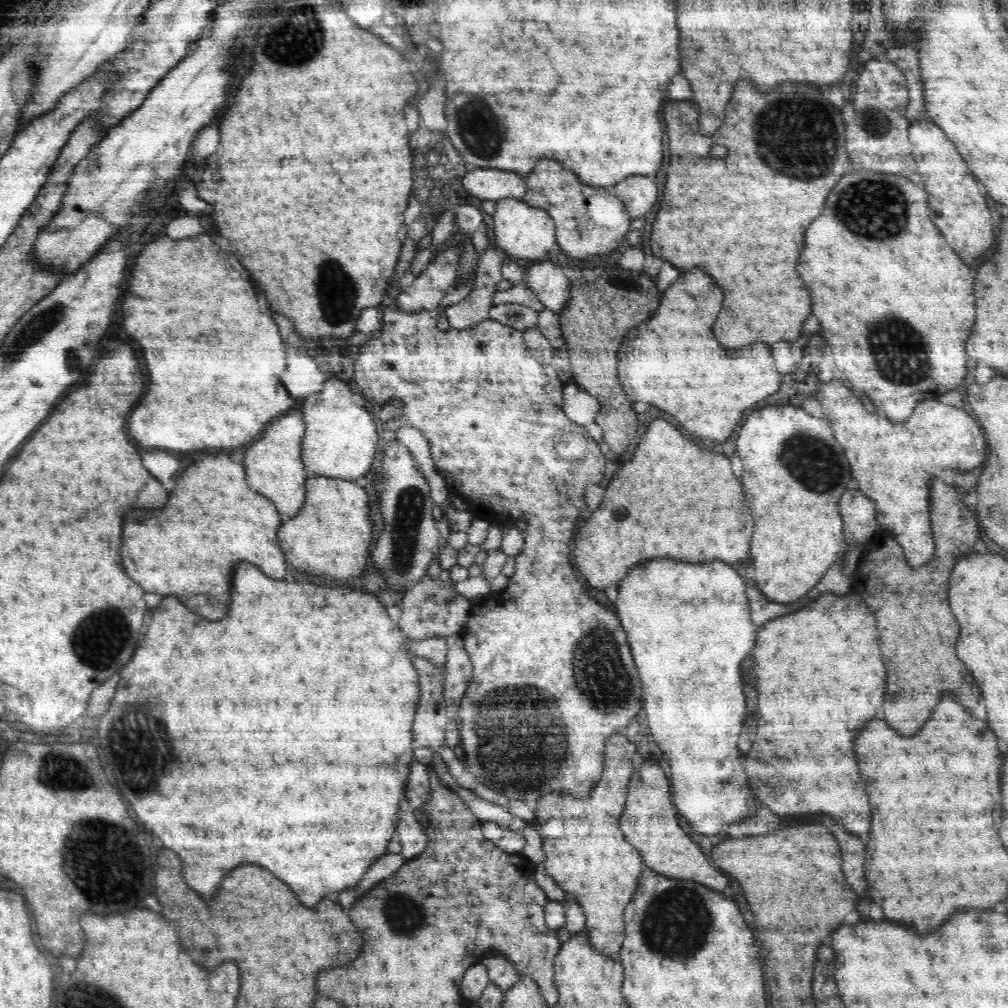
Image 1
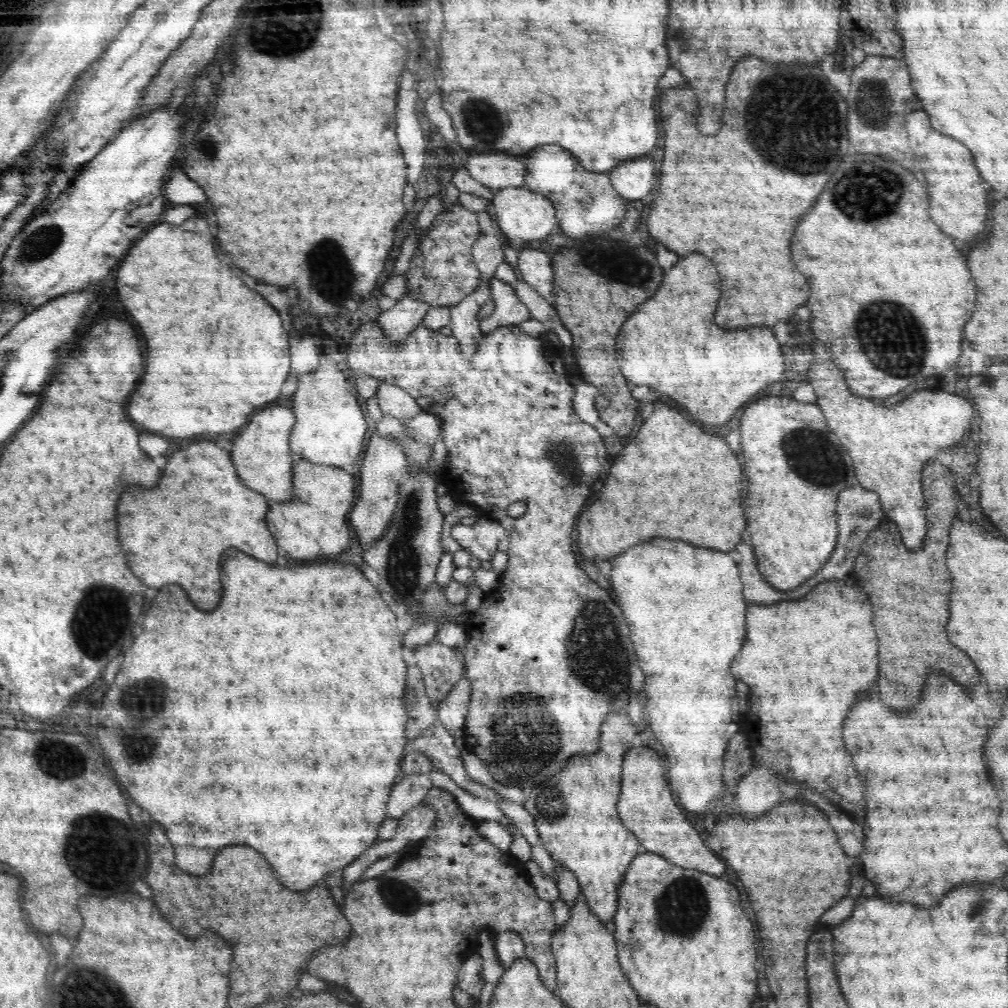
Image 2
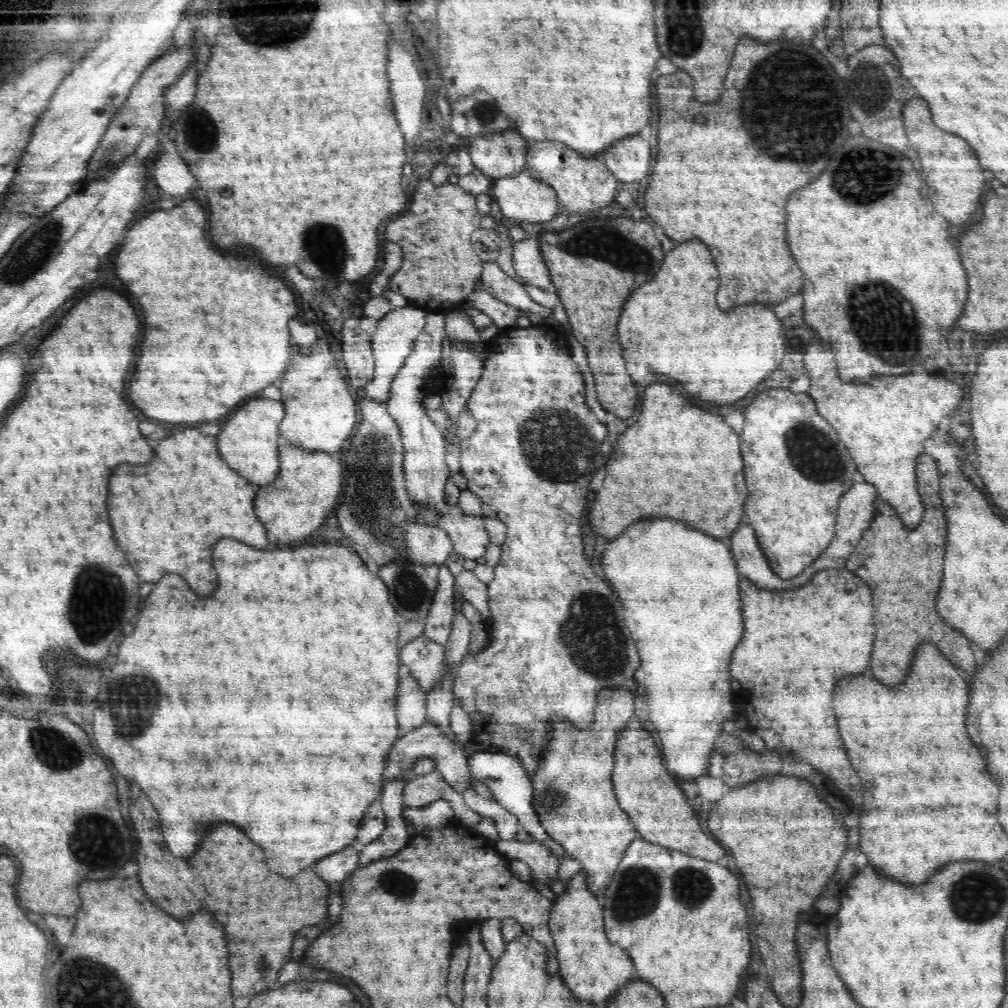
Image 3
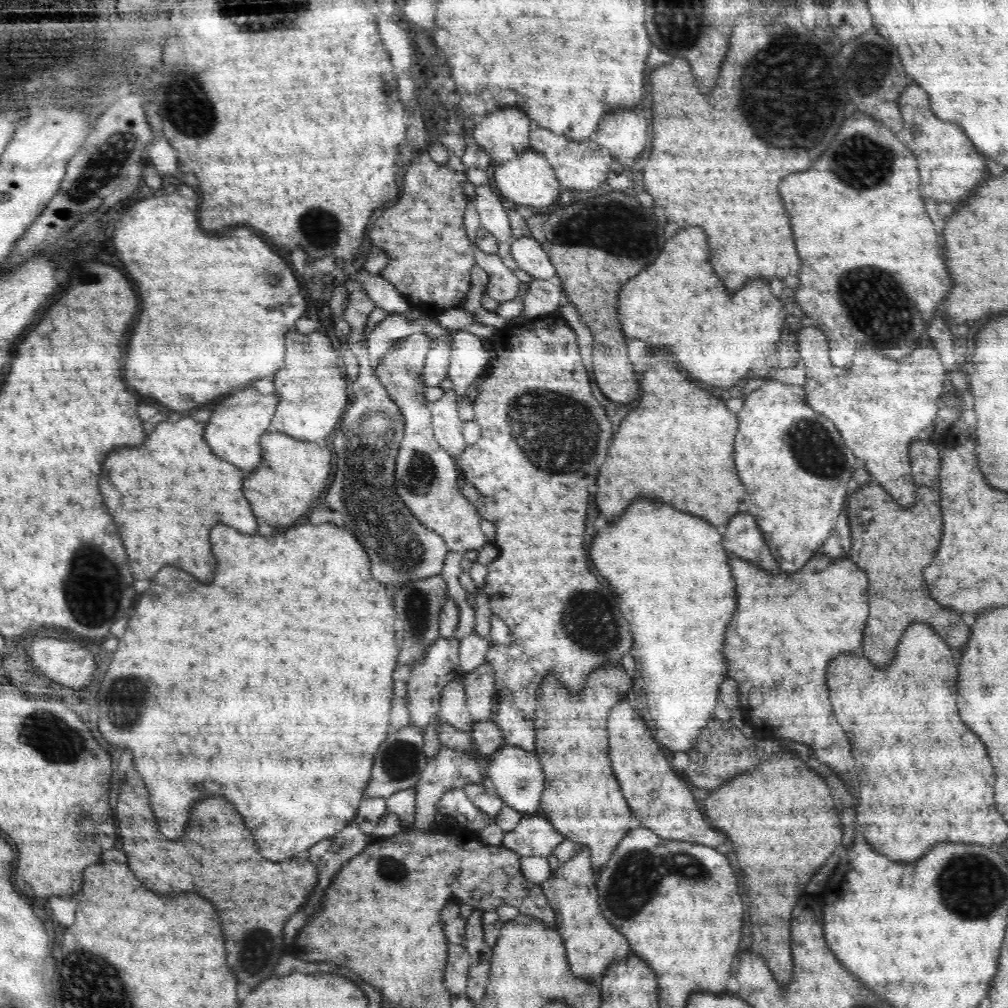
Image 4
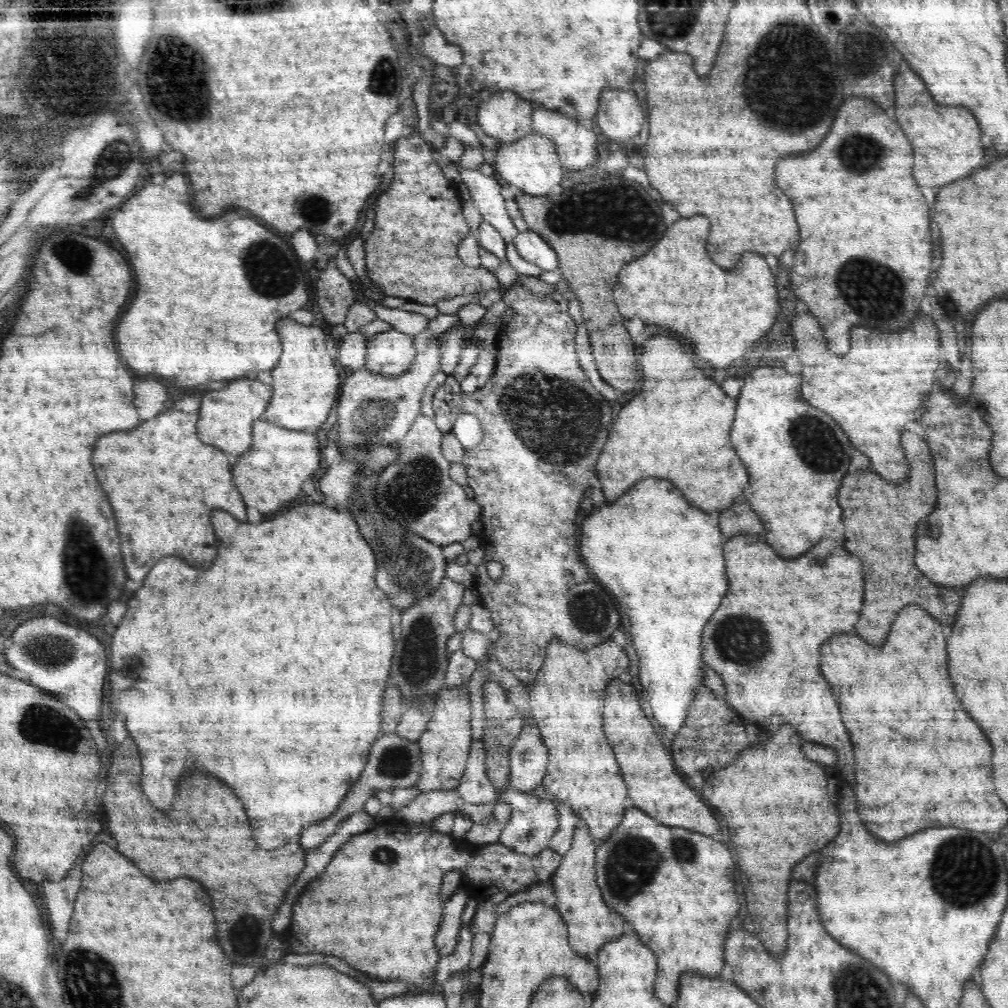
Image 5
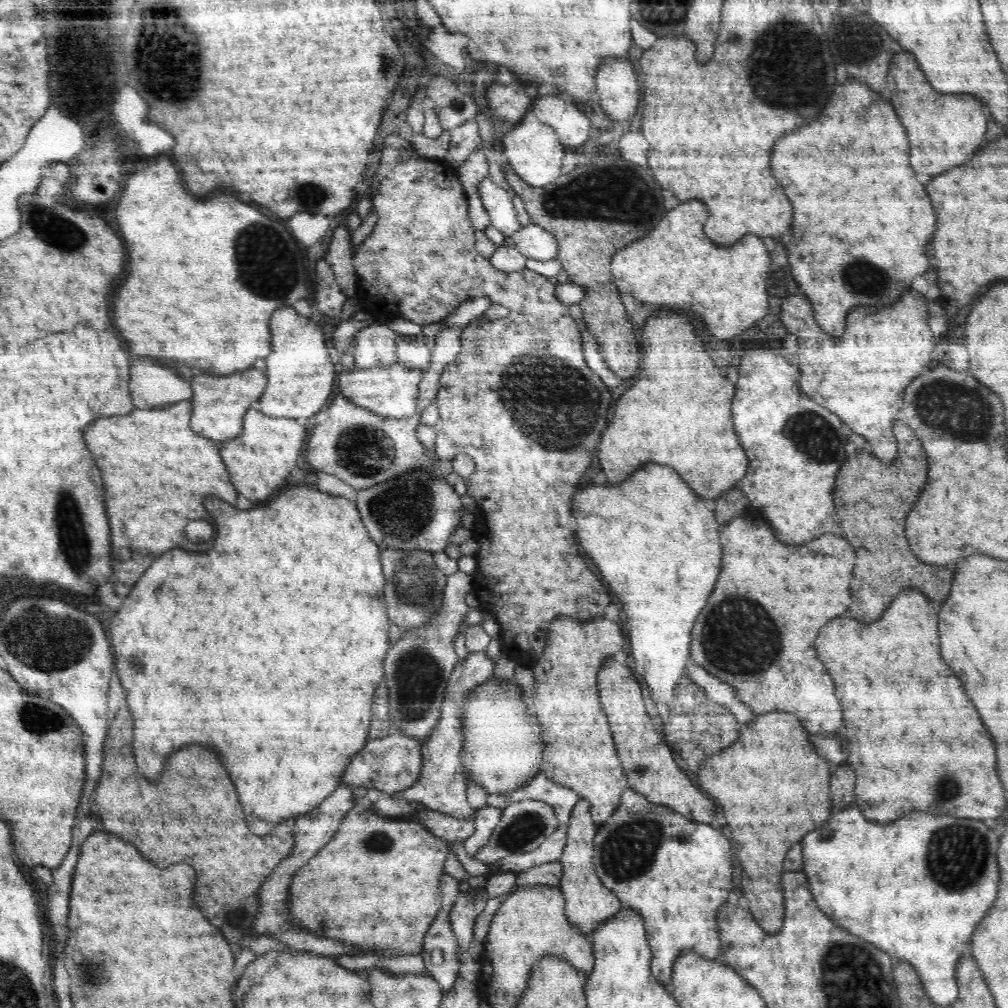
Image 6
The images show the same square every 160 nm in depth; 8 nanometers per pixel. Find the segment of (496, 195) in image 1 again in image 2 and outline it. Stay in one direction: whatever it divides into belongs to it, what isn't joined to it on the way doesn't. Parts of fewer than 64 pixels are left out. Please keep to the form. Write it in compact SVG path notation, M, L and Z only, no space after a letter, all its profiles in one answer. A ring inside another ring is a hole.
M471 152L467 159L467 171L470 176L496 192L502 188L525 186L525 158L511 154Z

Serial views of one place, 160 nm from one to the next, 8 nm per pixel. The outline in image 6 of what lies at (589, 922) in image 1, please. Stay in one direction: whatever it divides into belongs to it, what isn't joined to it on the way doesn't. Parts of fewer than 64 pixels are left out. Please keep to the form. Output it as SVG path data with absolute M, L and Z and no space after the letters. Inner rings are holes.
M558 616L550 622L542 656L532 664L535 676L534 688L540 690L540 686L548 686L548 690L552 692L552 694L534 694L532 714L540 718L539 722L542 722L542 734L546 742L546 748L543 750L544 760L539 764L538 772L544 773L556 784L572 788L578 797L585 798L591 804L591 814L597 826L608 822L608 818L620 806L622 794L625 794L629 786L610 731L609 719L606 720L606 714L598 700L597 683L602 662L613 658L616 652L622 650L622 646L624 646L624 638L616 622L606 618L581 622L575 618L572 620L570 616Z

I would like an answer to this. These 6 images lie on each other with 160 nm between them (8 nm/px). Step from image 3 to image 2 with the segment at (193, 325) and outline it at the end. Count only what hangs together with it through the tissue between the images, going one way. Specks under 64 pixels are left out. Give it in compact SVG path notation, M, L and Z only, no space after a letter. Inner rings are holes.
M200 218L200 220L188 220L182 226L170 226L170 224L160 224L156 228L152 228L142 240L138 240L126 260L122 262L120 270L118 270L118 296L120 302L124 306L124 310L130 314L130 320L136 324L136 328L140 330L144 342L146 342L146 374L140 382L140 386L136 388L136 392L130 398L128 404L128 418L134 420L142 430L154 432L154 434L162 434L162 436L174 436L174 438L194 438L194 436L206 436L206 434L226 434L226 432L240 431L258 410L264 408L264 404L274 402L276 398L282 396L282 384L286 382L286 378L290 376L290 342L288 342L288 334L282 330L282 322L280 316L272 310L272 306L268 306L268 302L256 294L254 290L250 290L246 284L240 282L240 278L230 276L230 268L224 266L220 262L220 258L214 254L214 244L212 244L212 236L208 230L208 224ZM200 298L230 298L230 300L200 300ZM200 350L200 352L198 352ZM142 420L142 422L140 422Z

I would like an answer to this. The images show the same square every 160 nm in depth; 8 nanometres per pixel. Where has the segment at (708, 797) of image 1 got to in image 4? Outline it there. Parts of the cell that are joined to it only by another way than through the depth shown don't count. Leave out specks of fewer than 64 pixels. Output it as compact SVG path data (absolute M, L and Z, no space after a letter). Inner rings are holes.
M634 500L630 504L630 508L626 510L626 514L610 524L602 534L598 534L594 538L594 544L590 546L590 558L592 562L596 564L598 572L610 582L610 586L618 592L618 598L620 602L624 602L622 606L622 614L624 618L628 620L630 624L630 630L632 630L632 636L634 636L634 644L638 646L636 650L635 658L640 662L641 673L637 678L637 689L640 692L640 706L644 715L653 720L656 725L656 735L653 738L656 743L664 748L668 748L672 752L686 752L692 750L692 746L697 742L704 726L709 721L715 720L713 717L714 710L718 706L718 694L720 690L720 684L728 677L728 664L722 654L722 646L726 642L726 630L728 630L728 624L734 616L734 610L736 610L736 592L734 592L734 580L730 574L730 568L728 568L728 554L722 546L722 534L718 530L724 530L722 526L716 528L716 526L710 526L708 522L704 522L702 518L696 518L696 516L690 516L690 514L684 514L684 512L678 512L674 510L672 506L668 504L662 504L662 502L648 502L648 500Z

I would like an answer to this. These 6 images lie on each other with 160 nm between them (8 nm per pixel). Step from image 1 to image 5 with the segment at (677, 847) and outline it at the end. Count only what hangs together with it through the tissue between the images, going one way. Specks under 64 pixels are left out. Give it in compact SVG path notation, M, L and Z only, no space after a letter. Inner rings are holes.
M618 678L610 680L604 698L604 735L614 751L622 776L628 787L629 803L649 814L664 826L685 828L714 836L720 832L720 824L708 804L692 787L676 774L673 756L665 740L654 733L648 717L638 703L638 691L632 684Z

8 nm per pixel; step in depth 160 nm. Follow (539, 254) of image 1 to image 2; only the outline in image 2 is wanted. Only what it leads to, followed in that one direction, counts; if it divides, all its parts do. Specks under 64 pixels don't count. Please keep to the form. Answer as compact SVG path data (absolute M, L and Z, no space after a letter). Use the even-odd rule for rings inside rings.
M510 186L498 190L493 196L493 204L499 230L504 234L504 239L514 246L529 245L532 240L542 240L558 228L556 208L550 199L528 190L525 186Z

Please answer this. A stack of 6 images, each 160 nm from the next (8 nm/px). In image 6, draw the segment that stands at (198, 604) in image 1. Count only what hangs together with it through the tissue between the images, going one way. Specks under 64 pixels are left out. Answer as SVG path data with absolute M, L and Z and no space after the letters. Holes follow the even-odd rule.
M182 400L182 402L178 402L173 405L165 406L164 408L160 408L160 410L134 410L134 414L130 414L130 416L124 416L124 418L118 418L118 420L100 420L100 422L94 422L92 426L88 426L86 428L86 444L88 444L88 448L90 448L90 454L92 454L92 458L94 458L94 462L96 462L96 466L100 468L100 474L102 474L102 480L104 480L104 488L106 488L106 514L108 514L108 518L110 518L110 528L112 528L112 560L114 560L114 574L116 574L116 578L122 582L122 584L136 584L138 582L138 578L146 572L146 568L156 560L156 558L160 558L164 552L168 552L168 550L172 550L174 546L180 546L182 550L190 550L190 552L206 552L206 550L210 550L212 546L214 546L214 540L208 540L208 542L204 542L204 544L194 544L194 542L190 542L188 538L186 538L186 532L184 532L184 528L186 528L186 524L190 522L190 520L208 520L210 524L212 524L212 518L208 516L208 512L204 512L204 506L202 506L202 502L206 500L206 496L216 496L216 498L222 498L224 502L230 502L232 506L236 506L236 490L234 490L234 486L230 484L230 474L226 472L226 466L224 466L224 462L222 462L222 458L220 458L220 450L218 450L218 446L212 442L212 440L208 440L208 438L202 438L200 434L196 434L196 432L192 432L190 430L190 418L193 413L193 404L189 400Z

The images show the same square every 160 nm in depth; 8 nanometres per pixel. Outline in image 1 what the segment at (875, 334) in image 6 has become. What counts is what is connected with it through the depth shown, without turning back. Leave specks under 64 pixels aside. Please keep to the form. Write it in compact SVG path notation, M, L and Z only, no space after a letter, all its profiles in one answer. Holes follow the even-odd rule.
M840 379L819 383L814 393L822 405L824 417L834 430L838 444L844 448L854 480L864 488L862 494L875 502L876 520L881 529L889 529L893 533L894 539L903 548L907 562L914 570L926 566L935 552L930 522L930 480L937 478L938 472L941 473L945 466L954 472L970 472L986 460L986 438L980 426L964 410L944 406L936 400L920 402L906 424L888 424L888 417L876 416L864 409L859 395L844 386Z

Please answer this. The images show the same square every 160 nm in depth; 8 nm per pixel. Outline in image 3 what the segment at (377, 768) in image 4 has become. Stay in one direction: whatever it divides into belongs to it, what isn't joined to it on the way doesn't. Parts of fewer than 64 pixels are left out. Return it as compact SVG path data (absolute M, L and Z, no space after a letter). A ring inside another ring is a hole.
M430 722L422 724L415 730L408 732L400 740L394 742L388 760L386 760L386 768L384 768L384 782L390 779L400 778L404 775L411 776L411 766L420 759L430 758L434 761L437 771L442 778L454 787L456 792L462 794L472 789L470 785L471 772L467 765L467 754L462 749L462 745L454 743L444 732L441 732L438 725Z

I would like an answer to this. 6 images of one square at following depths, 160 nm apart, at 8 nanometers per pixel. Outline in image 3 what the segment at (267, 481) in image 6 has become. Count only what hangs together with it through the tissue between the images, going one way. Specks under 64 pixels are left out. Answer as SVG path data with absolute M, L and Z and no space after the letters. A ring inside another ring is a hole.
M281 441L278 446L278 478L272 484L256 487L254 510L265 530L274 533L286 546L314 538L341 500L344 474L340 460L343 460L341 452L330 454L320 450L304 450Z

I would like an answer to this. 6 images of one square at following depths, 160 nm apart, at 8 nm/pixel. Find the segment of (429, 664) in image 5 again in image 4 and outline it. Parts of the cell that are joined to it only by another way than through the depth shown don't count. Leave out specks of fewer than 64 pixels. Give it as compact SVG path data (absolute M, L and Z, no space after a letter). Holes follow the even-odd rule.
M434 575L430 578L418 579L409 583L401 584L391 591L394 599L394 608L398 619L404 623L403 640L400 642L400 654L398 665L411 666L423 657L430 643L439 639L439 618L444 601L448 599L447 584L443 576Z

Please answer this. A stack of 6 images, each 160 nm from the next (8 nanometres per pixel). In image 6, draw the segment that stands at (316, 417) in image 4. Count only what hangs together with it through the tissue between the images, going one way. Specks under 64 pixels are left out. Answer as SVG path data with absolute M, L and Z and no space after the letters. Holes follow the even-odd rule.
M282 306L274 311L270 318L272 352L268 354L270 358L266 358L268 384L255 407L272 418L292 418L302 422L312 420L314 414L328 406L338 377L326 348L324 333L318 324L302 318L292 306Z

